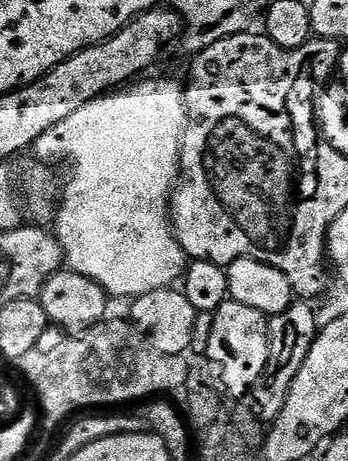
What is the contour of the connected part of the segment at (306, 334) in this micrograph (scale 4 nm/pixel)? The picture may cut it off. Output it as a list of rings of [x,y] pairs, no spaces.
[[[292,302],[281,314],[270,317],[269,335],[271,349],[269,362],[263,371],[263,379],[257,381],[249,393],[251,413],[259,419],[260,424],[270,426],[285,410],[285,398],[289,398],[289,390],[293,378],[297,378],[297,370],[301,370],[301,362],[309,358],[309,350],[315,341],[317,323],[312,305],[307,302]]]

